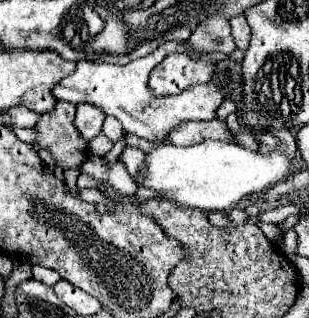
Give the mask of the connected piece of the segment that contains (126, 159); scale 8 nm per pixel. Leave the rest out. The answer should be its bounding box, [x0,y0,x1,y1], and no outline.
[122,146,146,184]

